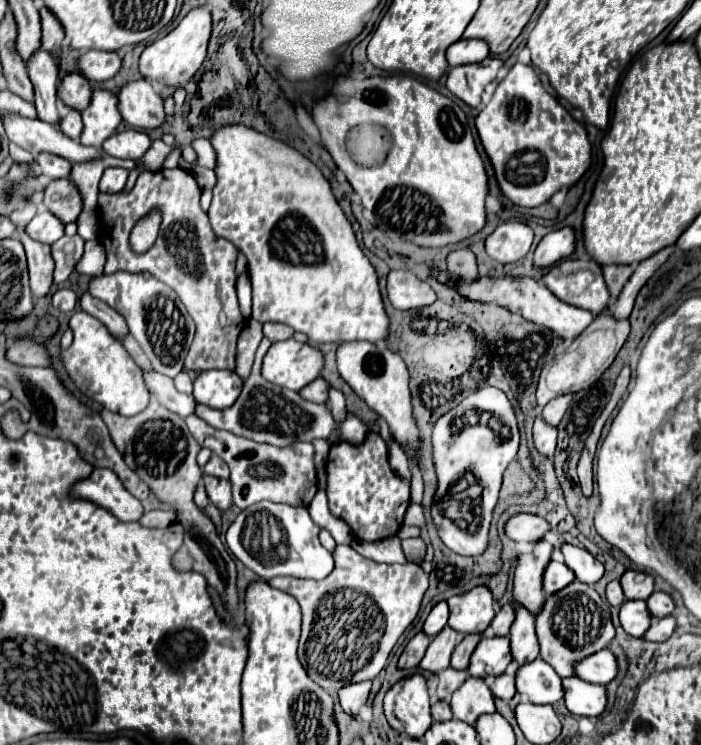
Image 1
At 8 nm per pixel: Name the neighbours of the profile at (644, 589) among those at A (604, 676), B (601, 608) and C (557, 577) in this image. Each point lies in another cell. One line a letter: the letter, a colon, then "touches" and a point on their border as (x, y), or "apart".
A: apart
B: apart
C: apart

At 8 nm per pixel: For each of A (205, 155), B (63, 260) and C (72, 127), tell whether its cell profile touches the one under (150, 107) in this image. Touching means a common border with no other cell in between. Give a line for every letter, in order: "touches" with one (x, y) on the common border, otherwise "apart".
A: apart
B: apart
C: apart

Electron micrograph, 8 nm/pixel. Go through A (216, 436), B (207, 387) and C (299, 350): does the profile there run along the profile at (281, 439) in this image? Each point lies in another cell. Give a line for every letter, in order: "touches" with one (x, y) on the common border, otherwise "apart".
A: touches (247, 438)
B: touches (230, 405)
C: touches (269, 380)

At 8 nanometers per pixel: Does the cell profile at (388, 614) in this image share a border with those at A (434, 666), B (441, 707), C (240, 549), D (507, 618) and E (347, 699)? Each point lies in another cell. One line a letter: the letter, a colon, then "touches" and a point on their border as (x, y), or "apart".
A: apart
B: apart
C: touches (307, 578)
D: apart
E: touches (353, 682)

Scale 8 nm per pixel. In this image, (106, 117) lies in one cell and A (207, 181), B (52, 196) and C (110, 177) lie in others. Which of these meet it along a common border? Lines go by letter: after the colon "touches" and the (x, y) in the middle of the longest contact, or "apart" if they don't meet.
A: apart
B: apart
C: apart

